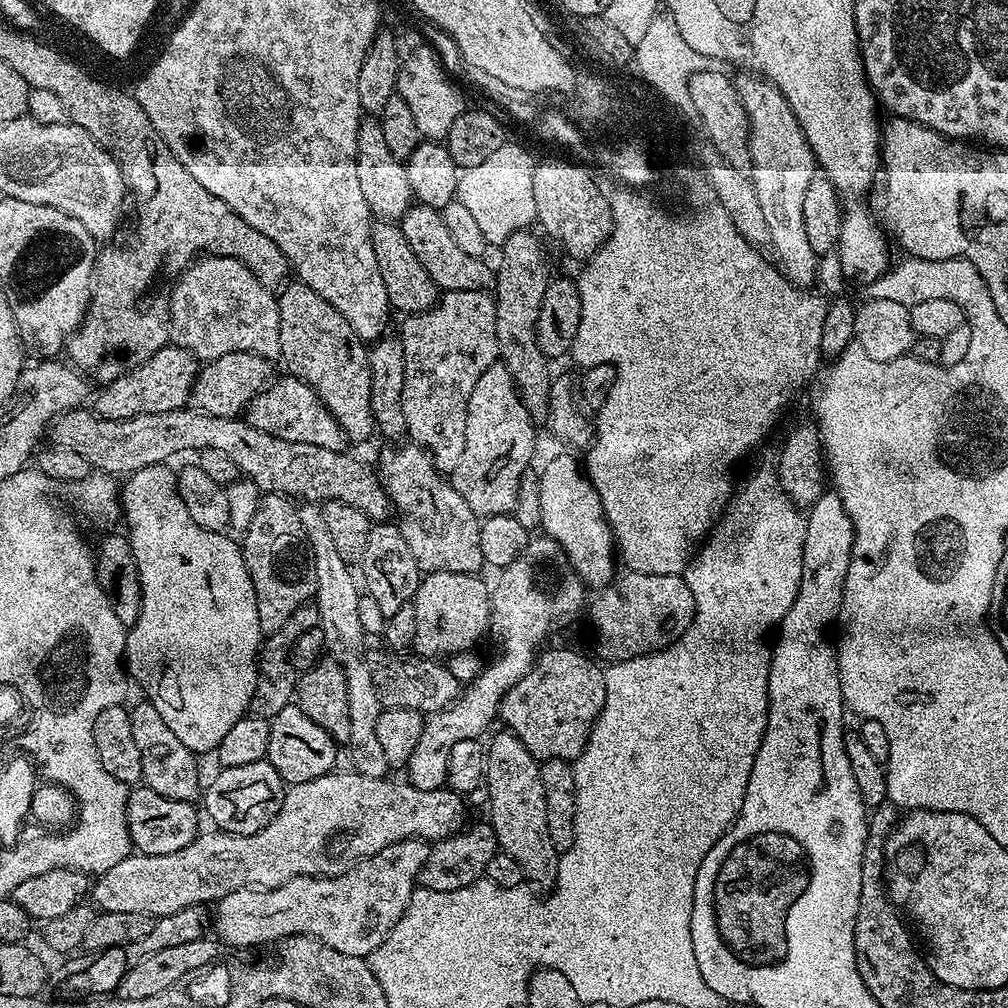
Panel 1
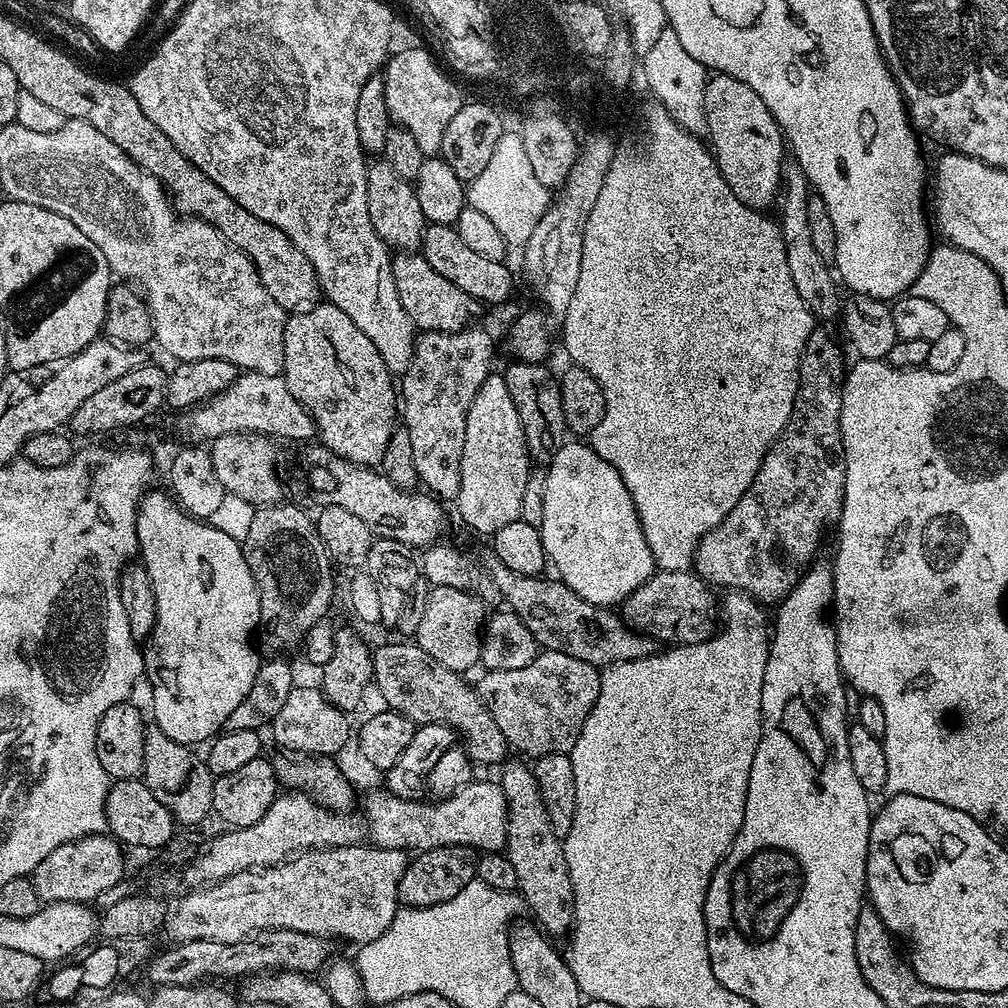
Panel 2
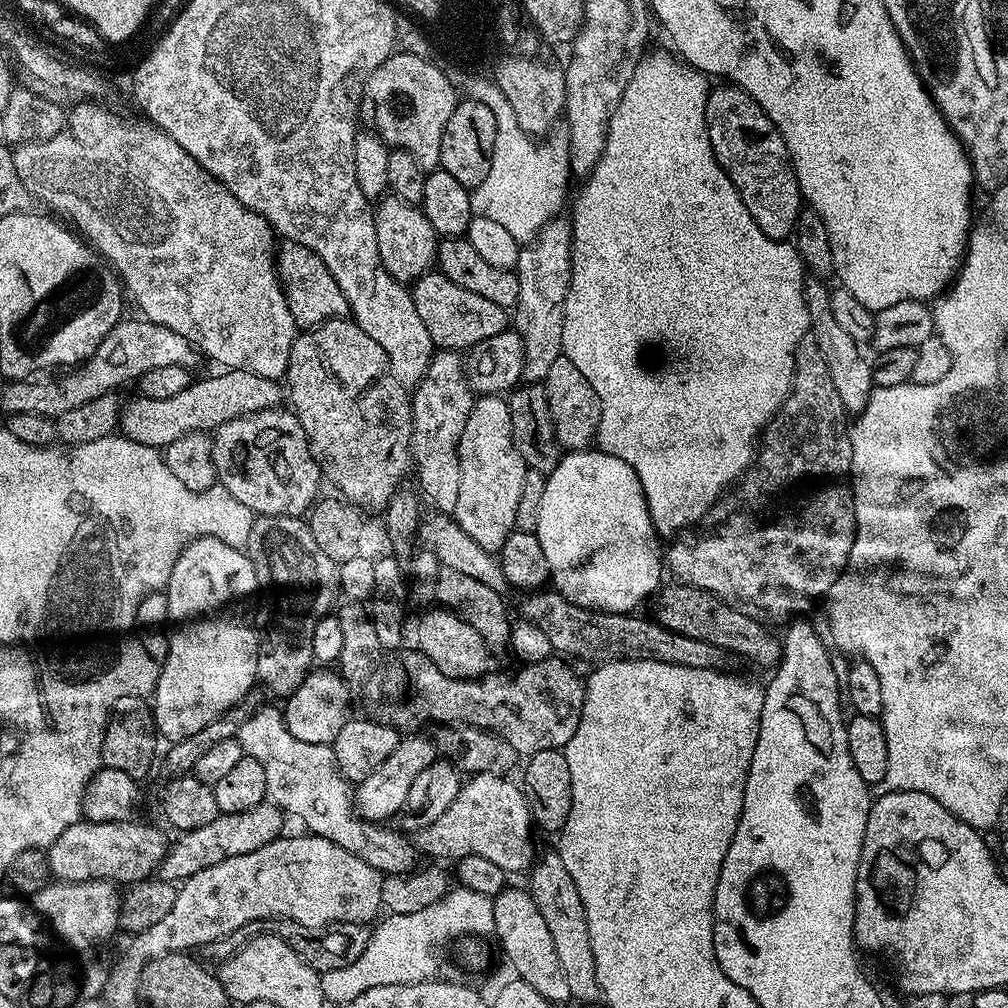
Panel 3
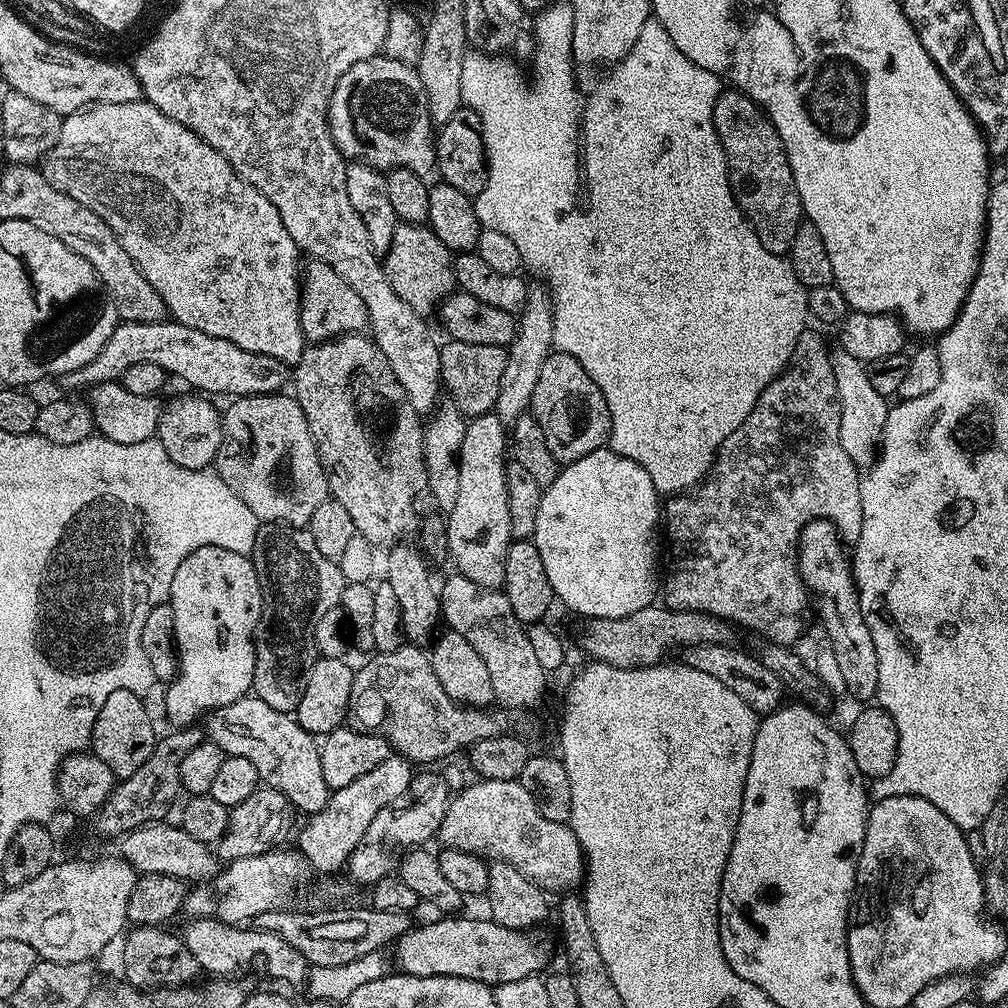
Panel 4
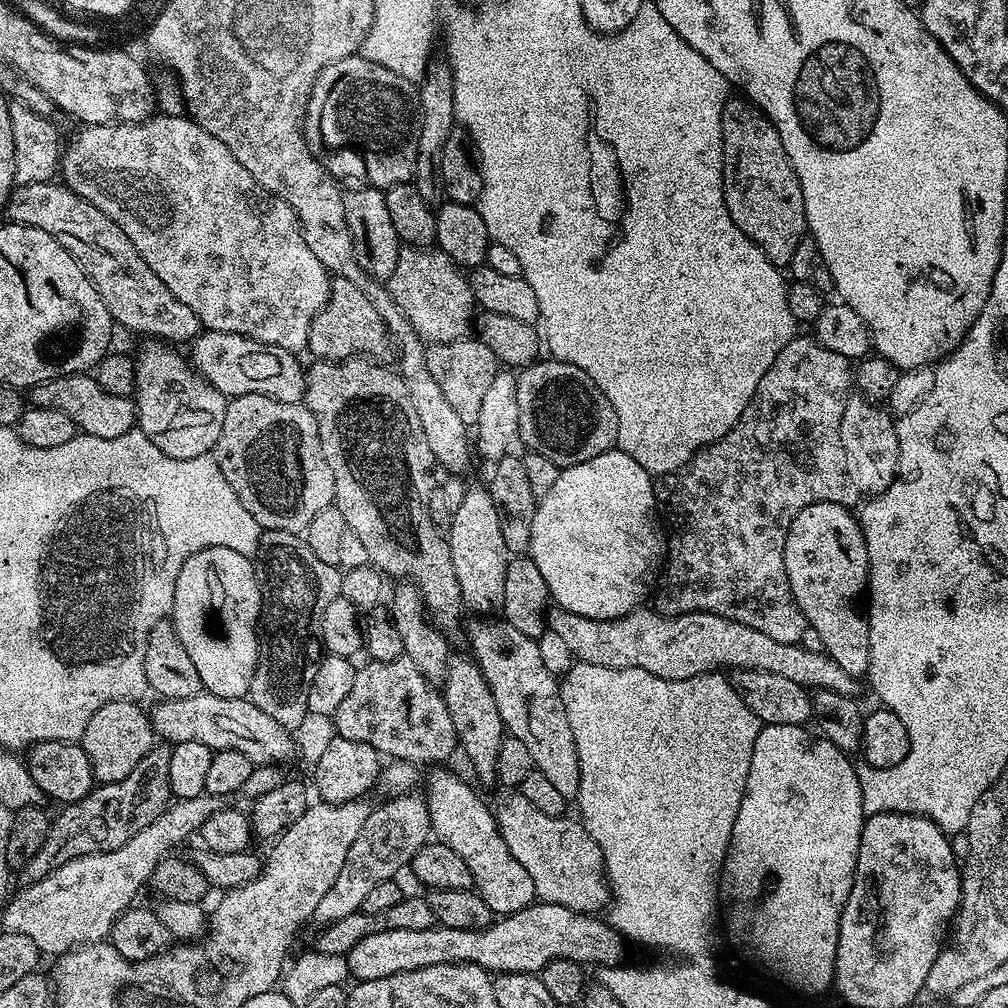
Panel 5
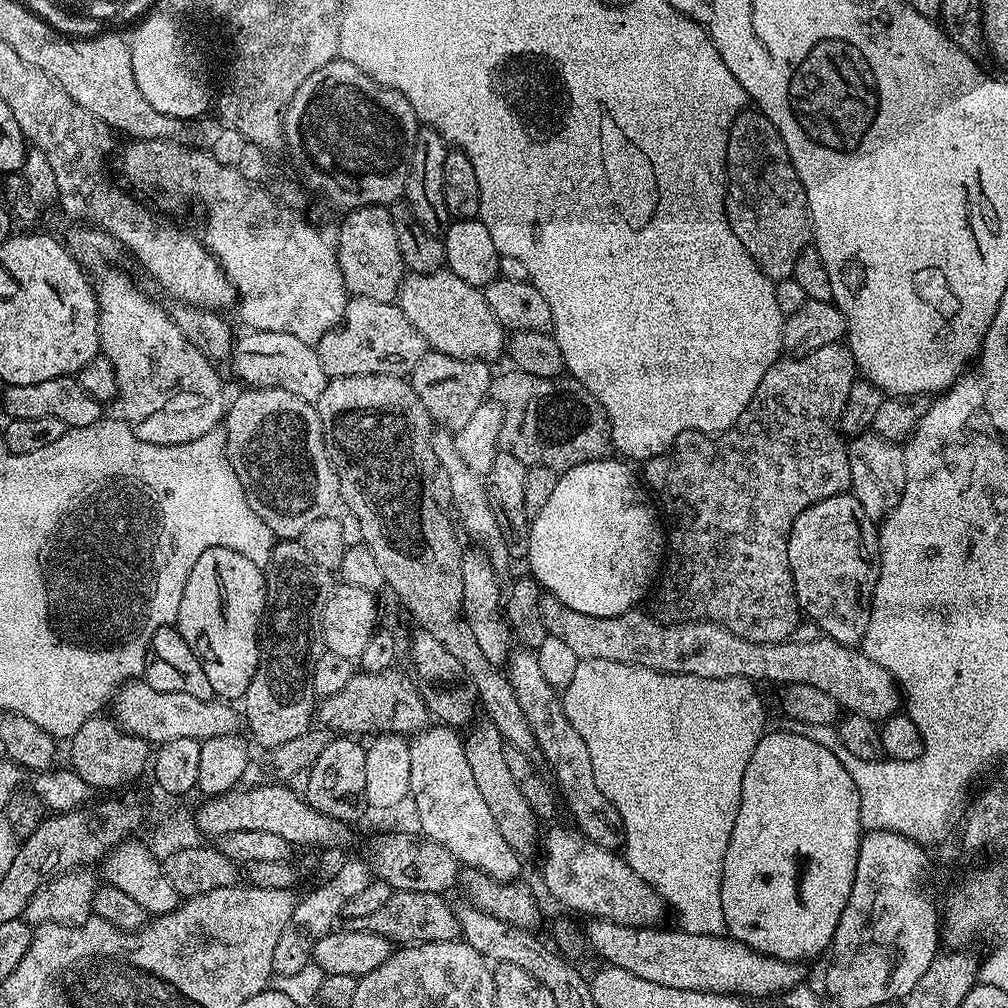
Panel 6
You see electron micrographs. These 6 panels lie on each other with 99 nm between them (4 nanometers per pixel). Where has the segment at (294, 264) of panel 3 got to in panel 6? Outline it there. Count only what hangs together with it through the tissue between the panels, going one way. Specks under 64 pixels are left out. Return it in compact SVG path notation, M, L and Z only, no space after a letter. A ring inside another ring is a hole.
M352 296L344 318L337 328L331 328L314 346L322 370L333 376L357 376L358 374L386 374L387 376L411 377L414 366L422 362L428 343L410 326L402 314L399 303L374 302L374 298Z

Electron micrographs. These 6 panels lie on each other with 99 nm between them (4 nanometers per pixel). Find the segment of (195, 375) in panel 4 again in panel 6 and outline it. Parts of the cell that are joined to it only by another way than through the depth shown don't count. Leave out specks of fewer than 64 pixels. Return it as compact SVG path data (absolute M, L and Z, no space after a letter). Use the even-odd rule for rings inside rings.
M281 332L243 333L245 336L235 337L230 365L245 381L245 385L254 388L281 388L298 398L314 402L326 390L329 377L322 370L322 362L318 362L318 354L313 345L302 342L302 338L294 338L294 334Z

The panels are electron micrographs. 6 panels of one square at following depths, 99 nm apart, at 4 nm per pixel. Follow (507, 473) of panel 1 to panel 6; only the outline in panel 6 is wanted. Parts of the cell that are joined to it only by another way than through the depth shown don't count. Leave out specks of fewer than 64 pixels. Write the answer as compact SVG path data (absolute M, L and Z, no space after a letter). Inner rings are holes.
M472 546L469 549L464 552L464 557L462 558L462 606L464 607L464 620L470 626L470 634L474 634L474 638L478 642L478 650L482 650L486 662L504 666L507 665L510 655L508 643L513 643L514 637L512 629L508 627L506 613L502 607L501 577L496 569L492 567L492 561L488 559L487 555L479 547Z

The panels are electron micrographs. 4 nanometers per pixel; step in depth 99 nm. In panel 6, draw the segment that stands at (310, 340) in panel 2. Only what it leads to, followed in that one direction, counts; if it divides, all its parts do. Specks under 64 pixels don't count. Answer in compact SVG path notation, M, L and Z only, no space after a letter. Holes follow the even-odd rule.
M386 374L333 376L329 379L326 390L322 390L322 394L314 403L316 413L322 422L328 456L338 474L340 500L348 507L345 509L351 516L358 518L358 526L362 526L362 542L368 547L370 554L374 554L378 566L382 566L385 585L389 589L392 587L393 594L404 603L405 610L420 623L417 624L419 631L432 635L449 654L454 654L454 658L462 662L472 685L476 687L478 704L483 715L490 722L494 722L494 726L498 726L498 734L502 734L505 745L522 750L522 754L526 754L534 762L539 761L540 747L534 738L534 732L530 730L530 724L526 722L526 714L522 714L522 706L518 706L518 698L514 694L511 682L497 665L486 662L482 650L478 650L474 634L470 634L470 626L464 620L464 552L462 547L460 548L461 537L449 513L439 509L430 496L431 480L437 475L438 465L432 449L434 421L429 416L426 406L422 406L418 394L414 394L407 379Z

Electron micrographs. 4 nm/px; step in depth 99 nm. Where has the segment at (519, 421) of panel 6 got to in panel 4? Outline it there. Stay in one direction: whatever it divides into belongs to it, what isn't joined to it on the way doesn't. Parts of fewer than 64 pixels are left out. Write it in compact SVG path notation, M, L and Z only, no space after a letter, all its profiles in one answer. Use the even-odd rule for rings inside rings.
M553 350L546 362L542 362L538 382L534 382L530 414L542 426L546 447L561 465L573 464L578 458L605 447L612 435L612 419L602 390L594 386L594 378L582 370L578 358L570 358L565 352Z

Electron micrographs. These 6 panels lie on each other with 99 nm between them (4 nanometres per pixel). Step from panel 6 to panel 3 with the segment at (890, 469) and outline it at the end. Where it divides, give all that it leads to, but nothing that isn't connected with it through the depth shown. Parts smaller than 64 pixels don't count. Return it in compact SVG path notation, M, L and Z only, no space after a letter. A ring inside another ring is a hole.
M808 278L804 282L810 336L816 341L818 350L822 350L822 358L826 358L826 370L830 370L830 379L834 381L834 390L838 390L842 398L845 413L859 414L866 406L868 395L874 387L873 365L860 353L861 345L854 338L850 338L846 329L834 319L834 314L830 311L830 288L824 284L827 283L820 278Z

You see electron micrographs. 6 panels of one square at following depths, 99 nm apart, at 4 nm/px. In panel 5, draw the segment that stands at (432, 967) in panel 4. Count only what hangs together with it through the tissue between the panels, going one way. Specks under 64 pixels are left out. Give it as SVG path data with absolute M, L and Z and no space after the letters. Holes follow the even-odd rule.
M534 902L513 916L499 917L485 928L387 928L362 938L362 942L346 953L346 959L349 973L356 976L357 981L390 978L390 974L438 964L477 964L489 974L538 974L551 960L572 960L581 966L615 966L625 959L624 947L624 937L614 931L607 919L587 912L575 912L566 906Z

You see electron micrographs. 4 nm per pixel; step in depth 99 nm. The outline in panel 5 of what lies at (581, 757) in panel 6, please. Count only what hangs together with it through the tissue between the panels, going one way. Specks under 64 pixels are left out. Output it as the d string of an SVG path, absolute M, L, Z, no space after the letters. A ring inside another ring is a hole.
M472 618L476 620L467 621L466 632L468 628L468 644L472 647L474 659L480 665L482 674L486 678L486 682L490 686L490 694L494 694L494 702L498 702L498 714L502 714L502 722L504 723L507 735L518 738L518 742L523 742L526 750L530 750L530 758L532 759L535 771L546 774L546 778L557 787L558 791L565 798L574 798L578 794L578 786L580 785L580 763L578 762L578 746L574 746L574 733L570 730L570 718L566 718L566 706L562 706L562 698L560 697L560 685L557 677L550 674L550 670L546 670L546 665L542 663L542 654L538 654L538 646L533 637L521 634L514 626L510 626L508 621L503 618Z

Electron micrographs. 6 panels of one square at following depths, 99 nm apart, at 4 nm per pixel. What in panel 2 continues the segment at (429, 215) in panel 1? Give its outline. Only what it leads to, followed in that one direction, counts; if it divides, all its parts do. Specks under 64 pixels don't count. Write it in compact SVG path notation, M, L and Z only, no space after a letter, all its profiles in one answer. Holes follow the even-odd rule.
M428 224L424 230L424 237L420 243L419 251L458 290L466 290L470 298L479 300L481 305L504 304L512 296L512 272L507 268L504 260L486 258L477 254L462 238L458 238L455 227L451 224Z

